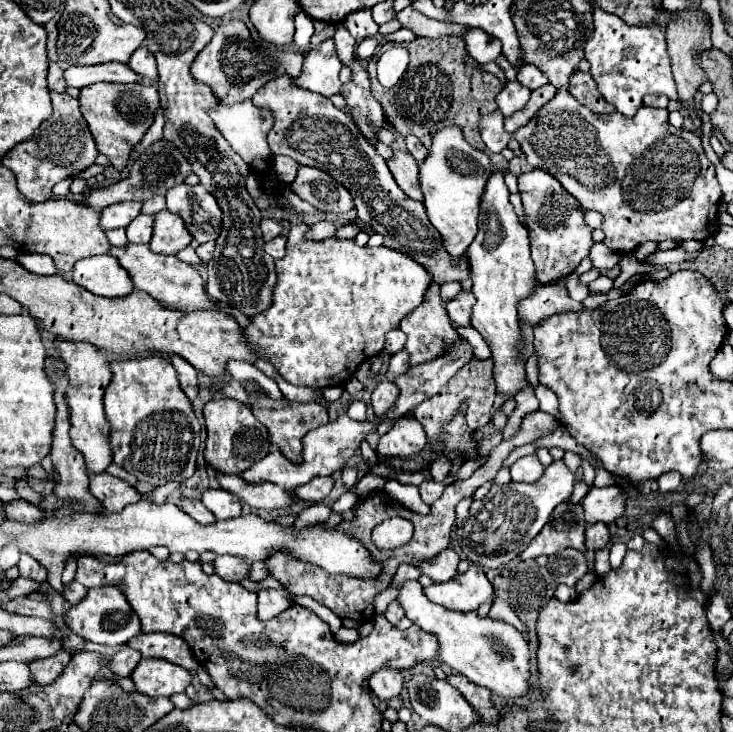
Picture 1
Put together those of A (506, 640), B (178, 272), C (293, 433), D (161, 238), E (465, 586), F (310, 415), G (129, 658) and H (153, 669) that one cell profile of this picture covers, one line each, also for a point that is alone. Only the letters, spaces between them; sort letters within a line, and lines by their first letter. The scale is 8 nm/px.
A
B
C F
D
E
G
H

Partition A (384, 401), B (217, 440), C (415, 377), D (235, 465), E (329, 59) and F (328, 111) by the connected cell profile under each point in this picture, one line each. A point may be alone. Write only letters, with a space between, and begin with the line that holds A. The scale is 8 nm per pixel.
A
B D
C
E
F

